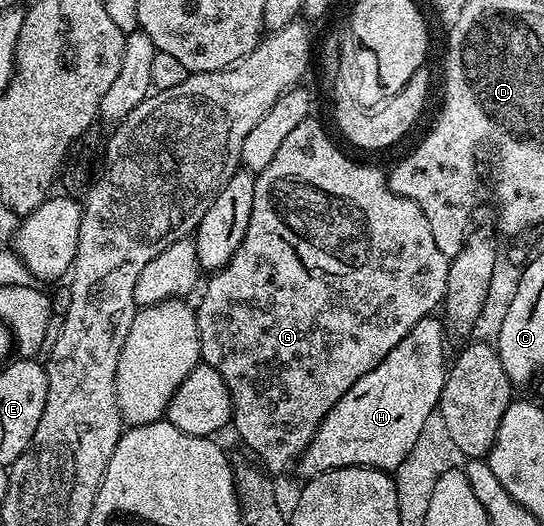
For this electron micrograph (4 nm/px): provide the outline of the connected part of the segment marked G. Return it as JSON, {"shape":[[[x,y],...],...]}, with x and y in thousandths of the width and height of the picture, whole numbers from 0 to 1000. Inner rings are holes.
{"shape":[[[579,226],[548,234],[518,279],[511,279],[504,302],[496,302],[496,317],[489,317],[471,337],[467,356],[467,394],[460,401],[460,424],[452,432],[452,447],[430,477],[423,500],[395,513],[375,549],[375,567],[368,580],[358,582],[360,612],[364,614],[364,644],[368,646],[368,675],[373,692],[393,698],[401,713],[415,728],[426,760],[425,806],[434,808],[434,823],[449,837],[456,854],[465,854],[478,867],[476,882],[494,901],[522,899],[546,882],[559,852],[577,835],[588,806],[599,797],[607,774],[673,713],[746,637],[778,603],[800,597],[811,586],[820,553],[820,523],[827,490],[805,477],[805,462],[798,462],[798,445],[790,439],[790,424],[783,424],[783,409],[776,409],[776,394],[739,371],[732,371],[713,352],[708,323],[689,321],[684,314],[667,314],[662,306],[645,306],[614,270],[603,262],[603,253]]]}

